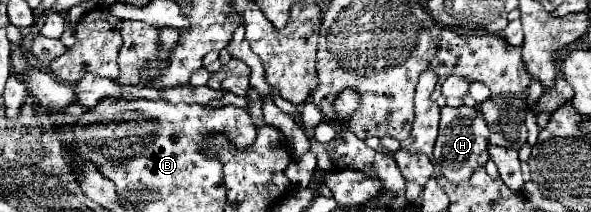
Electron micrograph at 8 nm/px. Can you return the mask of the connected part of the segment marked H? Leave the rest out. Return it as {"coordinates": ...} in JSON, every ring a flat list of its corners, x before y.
{"coordinates":[[444,107,440,117,440,133,434,147,434,161,438,171,448,183,466,181,474,165,484,165,488,161,488,129,482,121,482,113,474,107]]}

